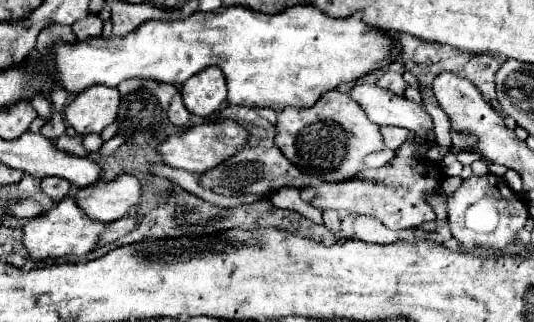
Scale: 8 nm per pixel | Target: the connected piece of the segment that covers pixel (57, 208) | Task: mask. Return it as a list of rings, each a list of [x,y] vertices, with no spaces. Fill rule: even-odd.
[[[67,196],[65,200],[55,204],[45,214],[29,220],[21,230],[23,230],[21,244],[25,246],[29,258],[33,262],[43,262],[47,258],[63,258],[63,256],[69,256],[69,254],[75,254],[75,256],[89,254],[93,250],[93,246],[97,244],[99,234],[105,230],[105,224],[89,220],[79,210],[77,202],[71,196]]]

